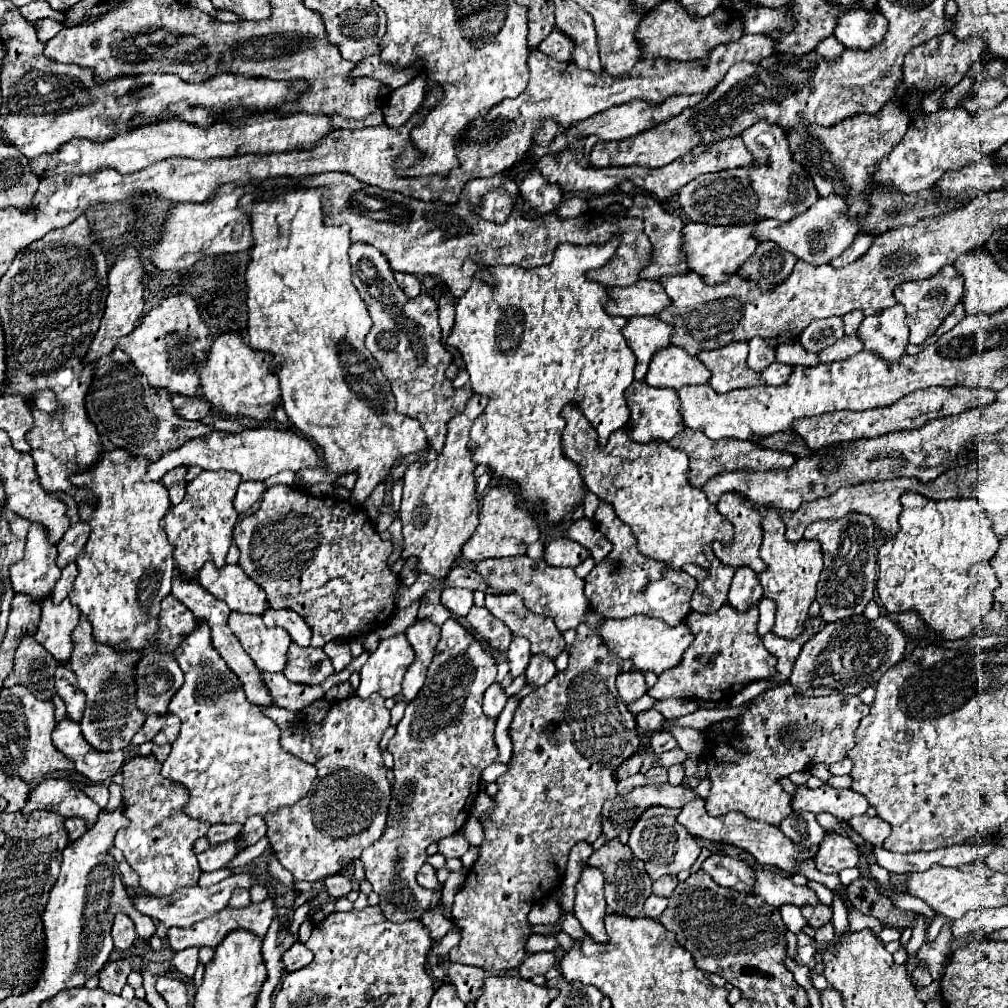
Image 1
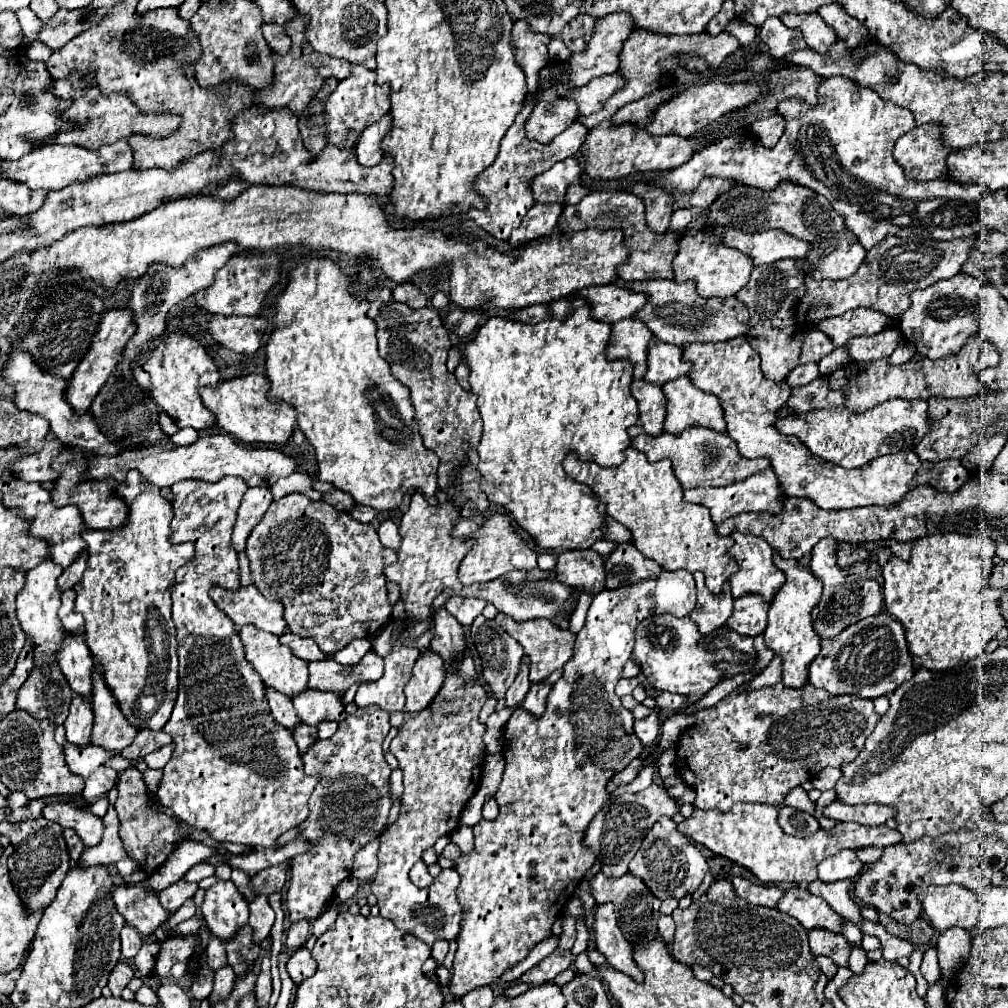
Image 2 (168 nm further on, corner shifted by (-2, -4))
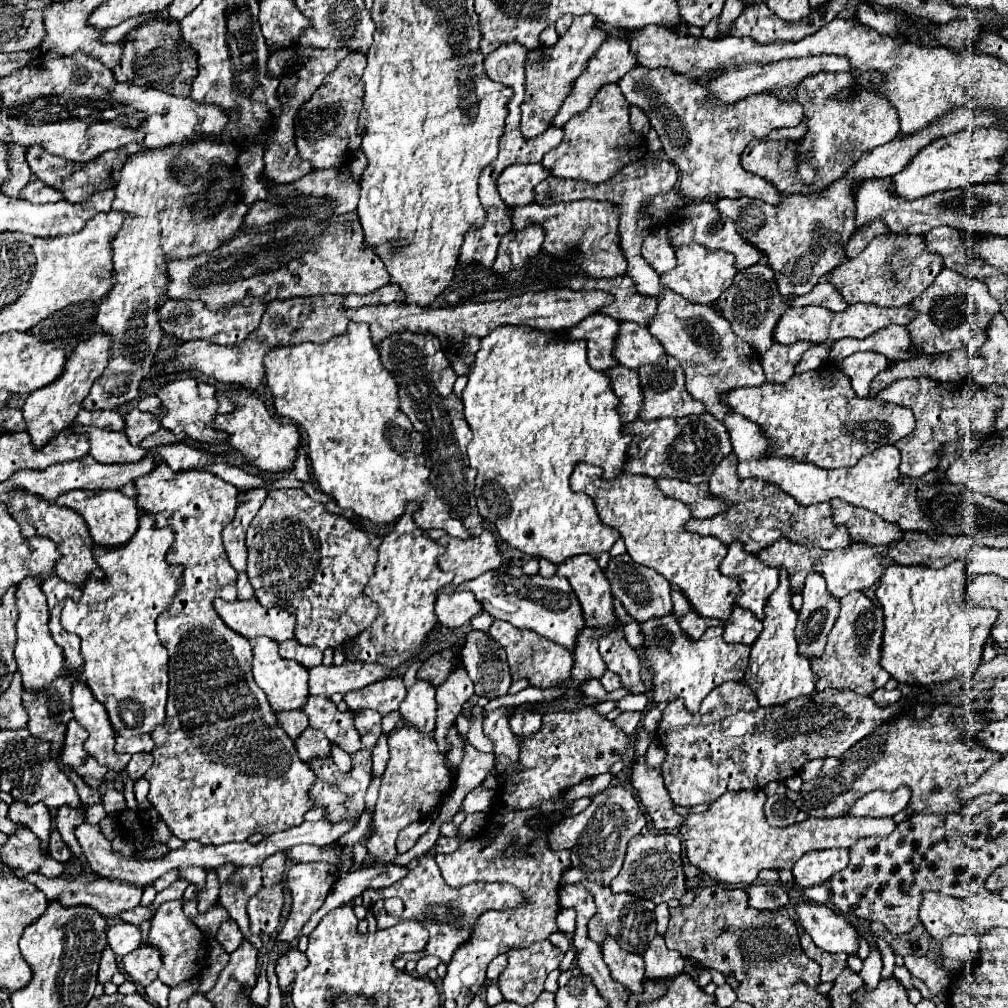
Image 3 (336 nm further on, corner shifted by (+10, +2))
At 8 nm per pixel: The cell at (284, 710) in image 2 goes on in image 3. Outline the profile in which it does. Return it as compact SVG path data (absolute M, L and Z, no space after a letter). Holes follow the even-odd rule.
M290 711L290 713L276 713L280 727L288 733L288 737L294 741L306 727L308 727L308 719L302 711Z

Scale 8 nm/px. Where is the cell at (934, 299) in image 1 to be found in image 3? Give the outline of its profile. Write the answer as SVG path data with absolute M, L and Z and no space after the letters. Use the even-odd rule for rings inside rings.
M942 269L934 283L926 287L910 307L916 311L914 321L906 325L914 351L922 355L940 355L956 349L970 349L976 353L986 341L986 327L990 317L1000 311L1000 305L994 297L990 297L988 287L978 279L966 279L958 271Z

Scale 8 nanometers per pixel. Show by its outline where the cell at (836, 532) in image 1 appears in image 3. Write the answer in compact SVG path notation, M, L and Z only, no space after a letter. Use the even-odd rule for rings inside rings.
M808 573L802 589L804 605L798 611L796 641L806 657L818 657L824 651L826 635L840 613L840 599L830 597L822 573Z

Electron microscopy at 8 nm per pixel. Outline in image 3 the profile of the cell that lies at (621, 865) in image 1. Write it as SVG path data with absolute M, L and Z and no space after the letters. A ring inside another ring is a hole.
M570 867L562 875L562 883L564 885L586 885L586 889L590 889L590 893L594 897L594 903L596 903L596 915L588 921L588 937L592 941L602 943L602 939L606 935L612 935L624 951L638 953L638 955L644 953L644 949L648 947L648 943L656 935L656 925L654 925L654 907L656 905L652 901L640 899L640 897L636 897L632 893L614 893L606 885L598 885L594 881L586 881L586 875L576 867Z

